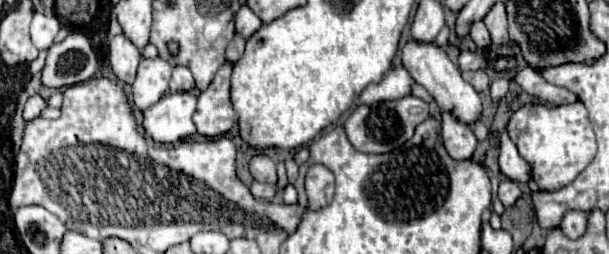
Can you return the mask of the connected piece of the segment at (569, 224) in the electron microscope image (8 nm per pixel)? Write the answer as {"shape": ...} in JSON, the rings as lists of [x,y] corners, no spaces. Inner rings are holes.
{"shape":[[[571,210],[565,214],[561,226],[559,226],[569,238],[581,238],[587,232],[587,212]]]}

